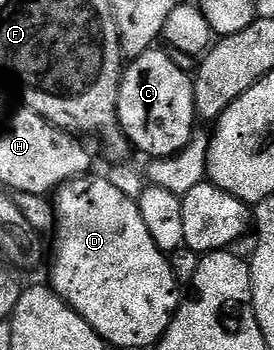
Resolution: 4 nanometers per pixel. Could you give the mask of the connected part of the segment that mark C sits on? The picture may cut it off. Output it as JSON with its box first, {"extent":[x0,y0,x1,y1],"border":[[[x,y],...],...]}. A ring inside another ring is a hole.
{"extent":[118,48,196,159],"border":[[[151,48],[125,67],[122,83],[118,89],[118,125],[121,126],[127,143],[151,159],[172,157],[179,154],[191,143],[196,133],[194,109],[194,84],[191,75],[176,68],[165,49]]]}

